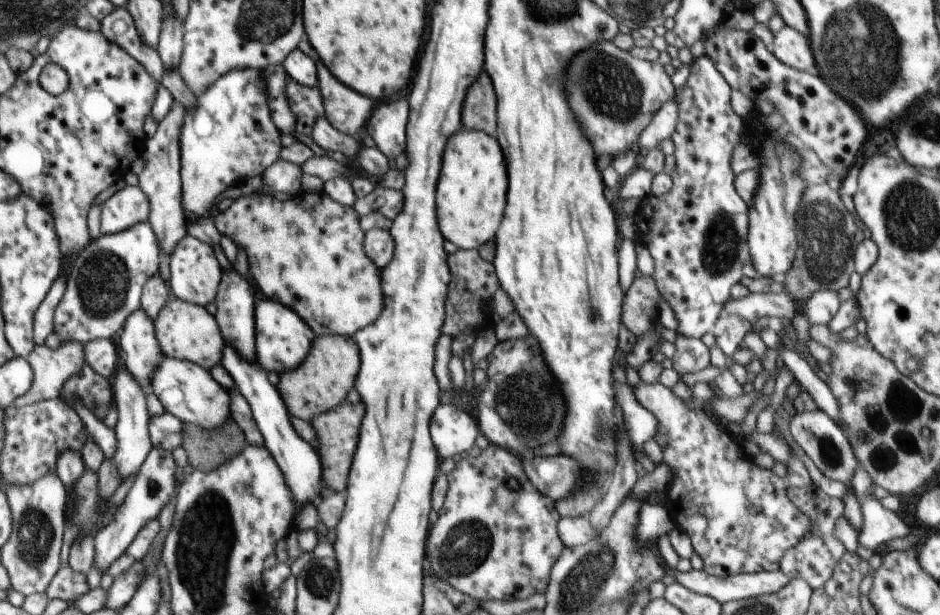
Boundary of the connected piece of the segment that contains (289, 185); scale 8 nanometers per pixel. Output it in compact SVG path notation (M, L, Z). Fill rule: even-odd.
M280 158L263 172L262 178L264 184L270 186L274 192L278 190L296 197L302 192L302 175L301 165Z

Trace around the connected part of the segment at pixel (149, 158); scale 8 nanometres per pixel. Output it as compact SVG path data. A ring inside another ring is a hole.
M173 101L170 112L163 118L158 125L157 131L150 135L145 142L145 154L144 161L145 167L142 169L138 180L140 181L141 189L148 196L150 203L150 214L147 220L150 226L153 228L155 235L159 242L159 249L161 250L162 256L171 257L173 252L178 246L178 243L187 234L187 218L183 211L182 206L182 185L181 185L181 150L180 150L180 135L181 128L185 119L185 108L179 102Z

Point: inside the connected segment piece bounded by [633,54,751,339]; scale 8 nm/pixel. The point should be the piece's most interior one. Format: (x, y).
(696, 233)

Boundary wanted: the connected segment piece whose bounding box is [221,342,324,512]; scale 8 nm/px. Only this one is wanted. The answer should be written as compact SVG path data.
M226 342L222 351L221 365L230 373L233 381L237 384L236 390L240 391L241 395L248 401L254 420L262 433L265 447L277 462L290 494L293 495L293 505L296 512L310 503L316 504L321 499L320 489L324 487L319 452L294 430L286 405L278 389L268 381L267 372L259 366L258 362L247 363Z

